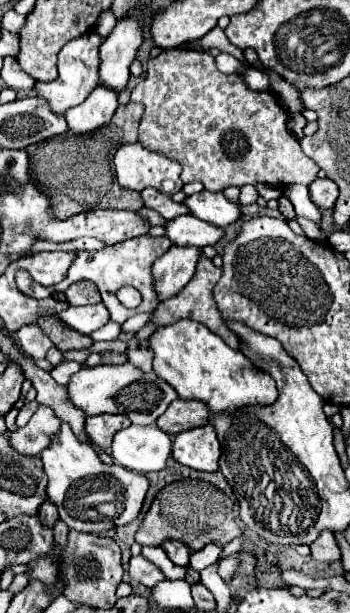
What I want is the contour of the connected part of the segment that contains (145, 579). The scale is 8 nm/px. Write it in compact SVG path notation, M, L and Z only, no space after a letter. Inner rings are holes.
M142 554L140 556L132 556L130 558L130 566L128 566L128 574L134 582L140 582L148 588L152 588L156 582L164 580L164 574L158 566L154 566L150 560L146 560Z

